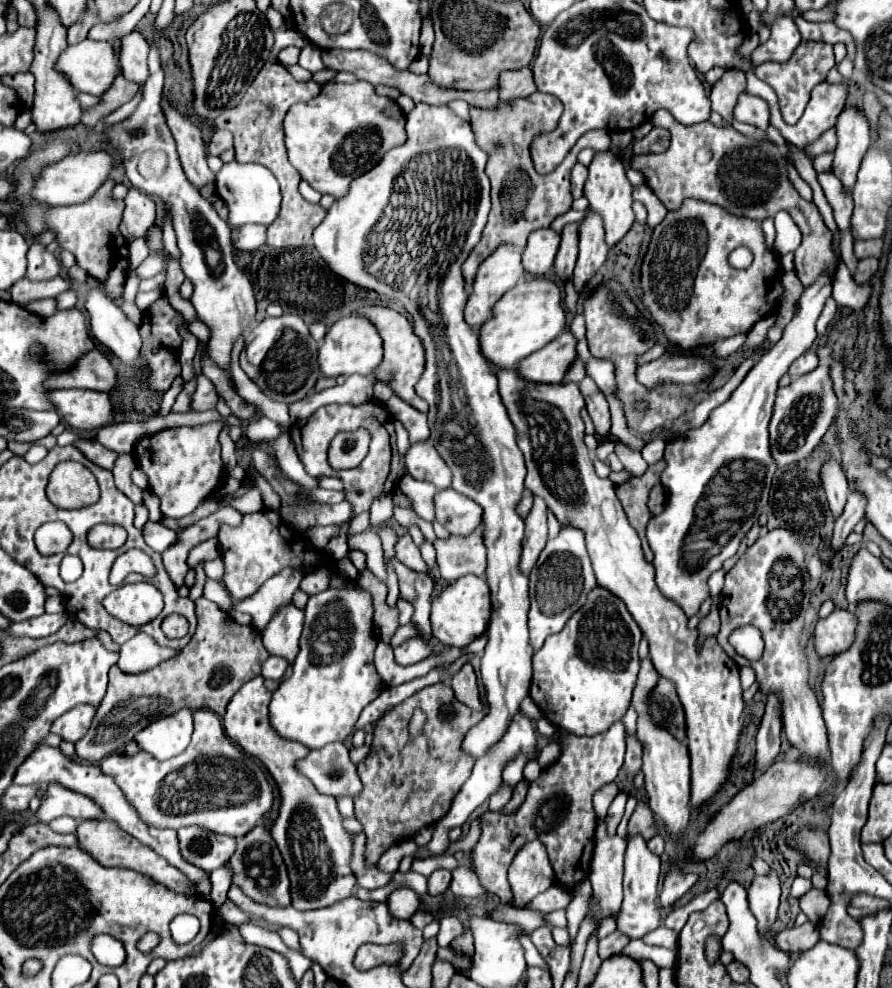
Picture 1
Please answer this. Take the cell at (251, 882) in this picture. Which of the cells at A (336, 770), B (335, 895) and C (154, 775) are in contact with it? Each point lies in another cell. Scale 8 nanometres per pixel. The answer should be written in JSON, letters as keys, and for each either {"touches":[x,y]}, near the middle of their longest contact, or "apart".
{"A":"apart","B":{"touches":[284,862]},"C":{"touches":[249,831]}}

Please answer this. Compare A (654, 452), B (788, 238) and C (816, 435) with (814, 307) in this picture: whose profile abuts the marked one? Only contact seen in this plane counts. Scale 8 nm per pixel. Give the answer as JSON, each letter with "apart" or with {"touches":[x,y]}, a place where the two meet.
{"A":{"touches":[664,449]},"B":"apart","C":{"touches":[768,429]}}

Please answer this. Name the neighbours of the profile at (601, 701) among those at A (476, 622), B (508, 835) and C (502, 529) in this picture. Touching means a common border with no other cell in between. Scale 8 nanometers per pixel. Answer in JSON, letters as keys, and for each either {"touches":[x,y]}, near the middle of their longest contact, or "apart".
{"A":"apart","B":{"touches":[592,735]},"C":{"touches":[532,672]}}

